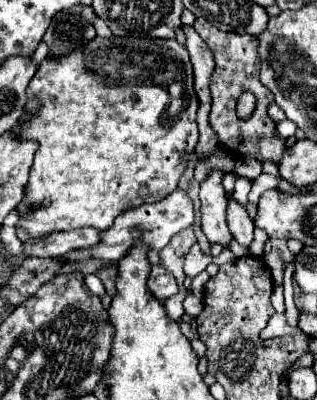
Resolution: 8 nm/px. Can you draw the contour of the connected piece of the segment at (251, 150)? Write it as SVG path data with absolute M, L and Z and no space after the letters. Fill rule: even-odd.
M197 19L193 27L215 55L215 71L211 77L213 107L211 107L209 121L219 137L219 143L223 147L227 147L235 157L253 155L257 161L271 159L277 163L281 159L281 153L285 151L285 141L275 137L275 133L273 133L275 123L267 115L267 105L273 101L273 93L269 93L269 89L265 89L259 81L257 39L253 35L225 33L225 31L213 29L213 25L209 25L207 21L201 21L201 19ZM243 91L251 91L257 97L257 109L251 115L251 119L247 119L247 121L241 121L235 115L235 105Z

